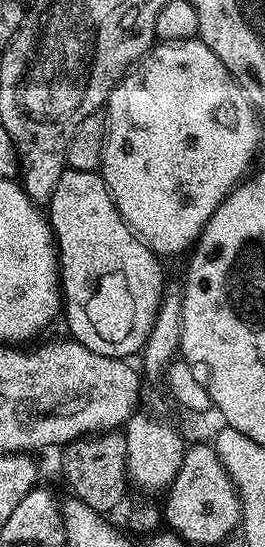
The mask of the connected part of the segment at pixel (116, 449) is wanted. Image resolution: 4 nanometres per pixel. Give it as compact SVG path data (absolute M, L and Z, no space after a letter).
M100 431L95 435L89 435L68 442L63 446L64 453L64 477L68 480L68 485L72 488L71 496L75 500L86 503L94 512L101 515L111 514L111 509L116 509L125 500L124 492L130 486L128 476L128 460L126 459L126 439L123 432L120 431Z

